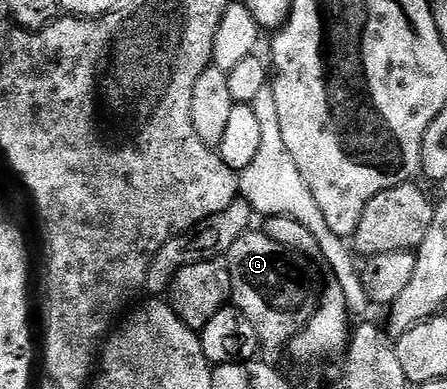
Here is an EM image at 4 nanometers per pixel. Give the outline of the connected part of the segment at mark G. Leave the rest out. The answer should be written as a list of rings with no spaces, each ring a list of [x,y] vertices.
[[[263,232],[238,236],[226,255],[230,272],[231,305],[237,306],[250,320],[258,340],[266,351],[287,347],[294,335],[314,316],[318,305],[318,282],[313,259],[295,250],[274,244]]]

